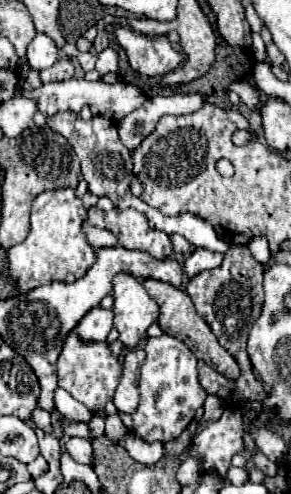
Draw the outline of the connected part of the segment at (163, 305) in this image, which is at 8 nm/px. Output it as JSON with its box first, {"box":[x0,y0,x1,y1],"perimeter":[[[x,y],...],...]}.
{"box":[142,278,240,380],"perimeter":[[[146,278],[142,284],[144,284],[144,288],[148,290],[148,294],[150,294],[150,296],[158,302],[158,306],[160,306],[158,326],[162,328],[162,332],[166,332],[166,334],[170,334],[170,336],[174,336],[180,340],[186,340],[198,360],[204,360],[206,364],[210,364],[216,372],[224,374],[226,378],[232,378],[232,380],[234,380],[234,378],[240,376],[240,368],[238,368],[236,360],[218,344],[218,340],[216,340],[216,336],[212,334],[210,326],[196,314],[196,308],[194,308],[194,304],[192,304],[190,296],[188,296],[184,290],[174,288],[174,286],[170,286],[168,282],[160,282],[160,280],[154,280],[154,278]]]}

